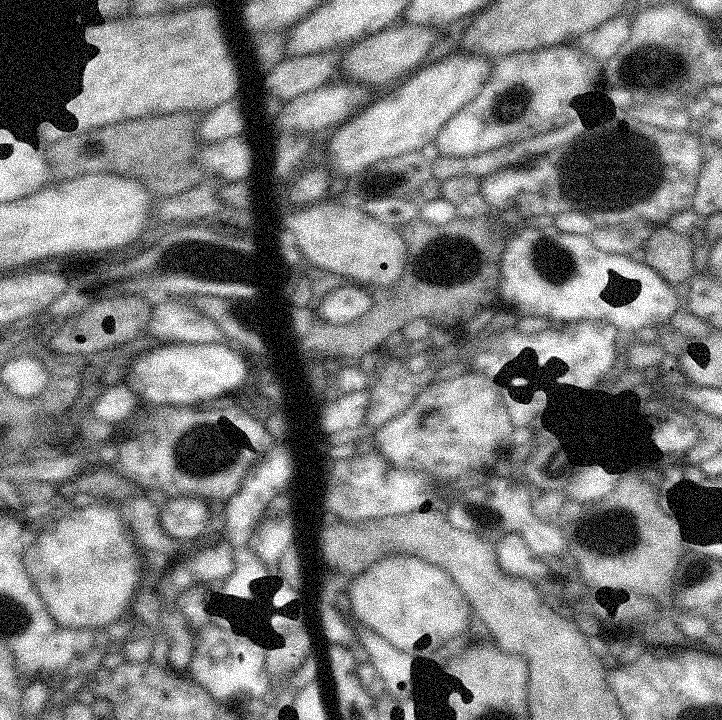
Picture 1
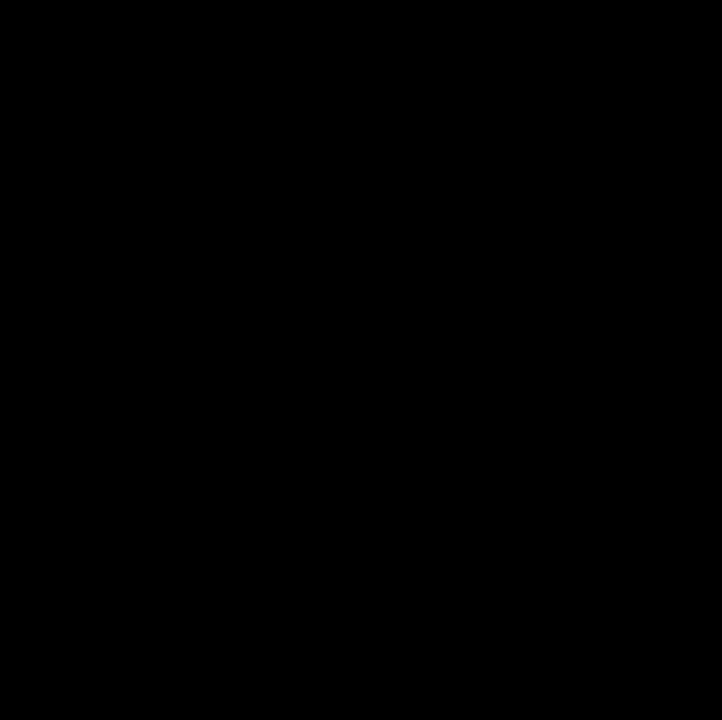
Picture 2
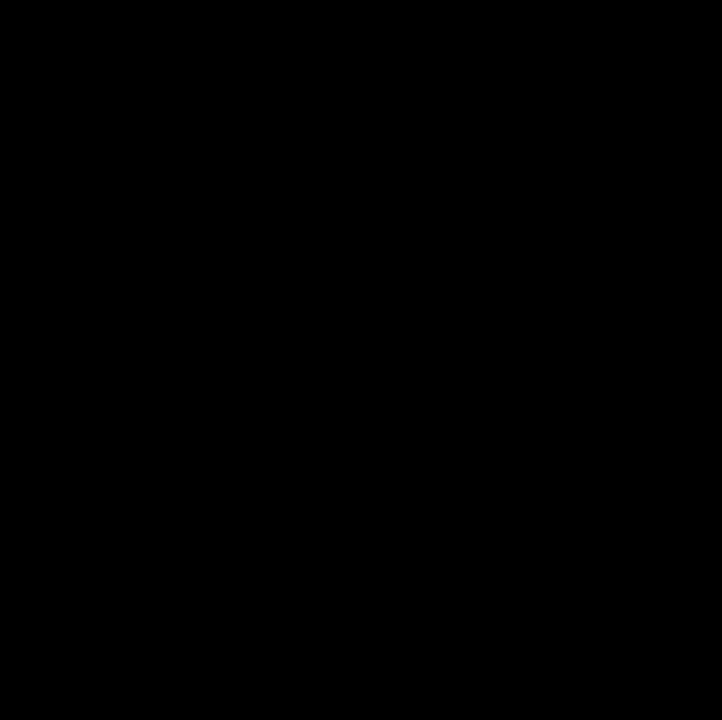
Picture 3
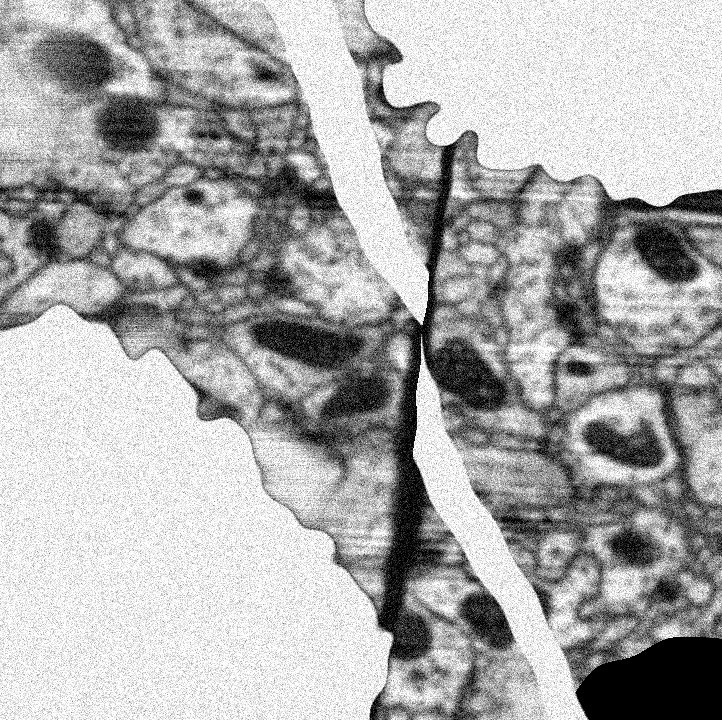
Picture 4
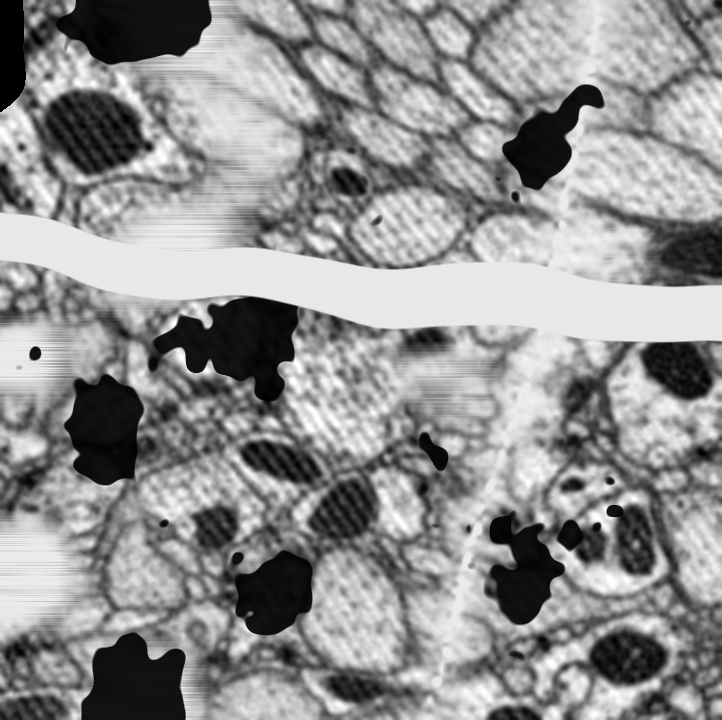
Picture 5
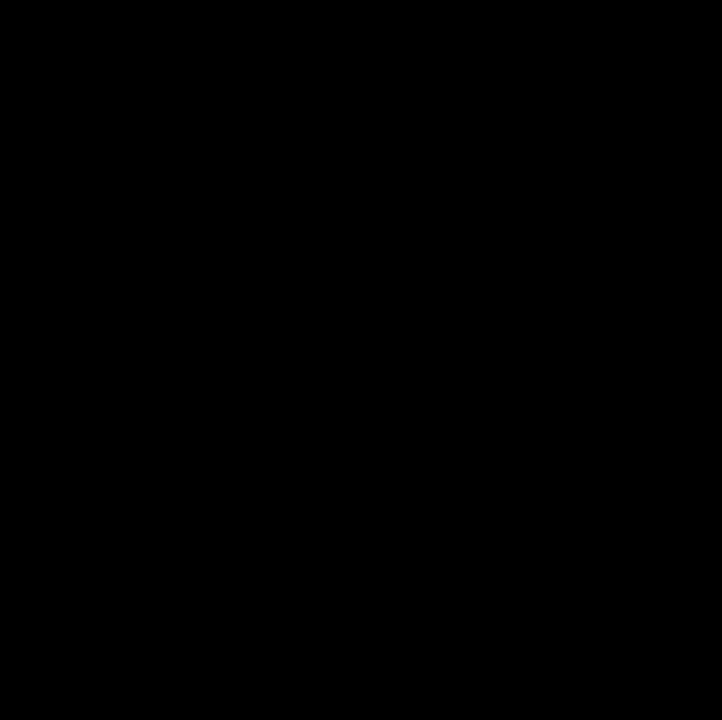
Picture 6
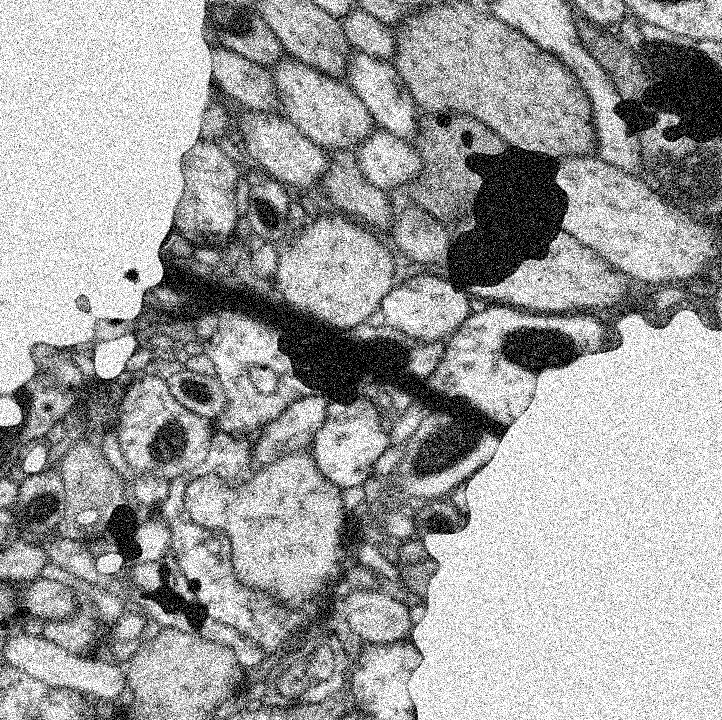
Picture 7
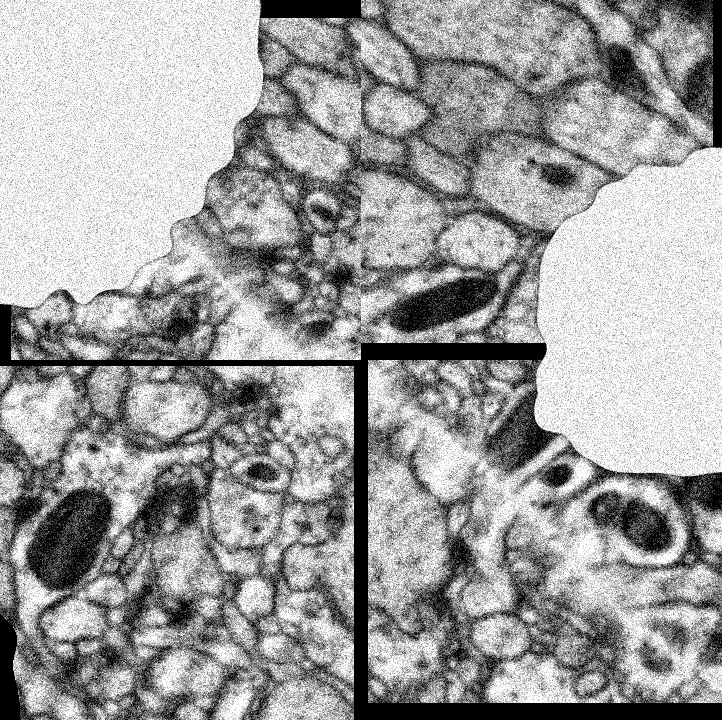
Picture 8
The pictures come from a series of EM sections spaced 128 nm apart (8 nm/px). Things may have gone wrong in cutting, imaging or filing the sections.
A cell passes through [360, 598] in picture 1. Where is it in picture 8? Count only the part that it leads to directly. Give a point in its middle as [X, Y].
[394, 544]

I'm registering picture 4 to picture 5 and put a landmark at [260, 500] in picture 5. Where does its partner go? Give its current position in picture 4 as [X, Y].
[270, 380]

